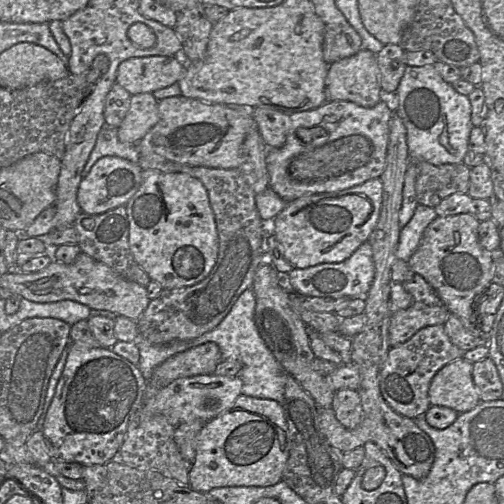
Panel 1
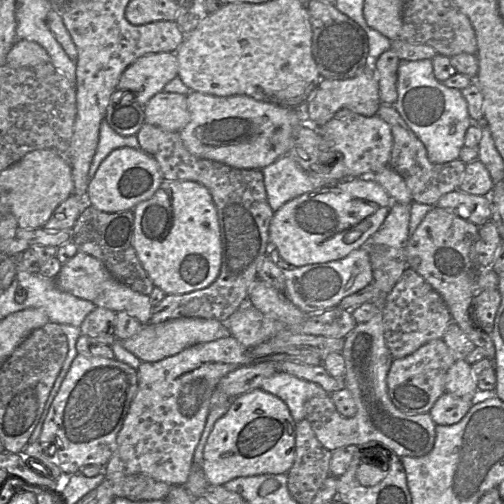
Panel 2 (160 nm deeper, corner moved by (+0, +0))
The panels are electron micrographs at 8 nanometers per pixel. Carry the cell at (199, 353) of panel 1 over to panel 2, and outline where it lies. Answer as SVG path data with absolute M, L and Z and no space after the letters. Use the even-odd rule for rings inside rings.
M230 335L190 346L157 362L141 362L136 370L137 391L117 435L117 449L104 467L105 477L143 474L171 486L184 486L192 469L194 452L210 411L210 399L219 381L228 373L252 363L250 351L243 348Z

